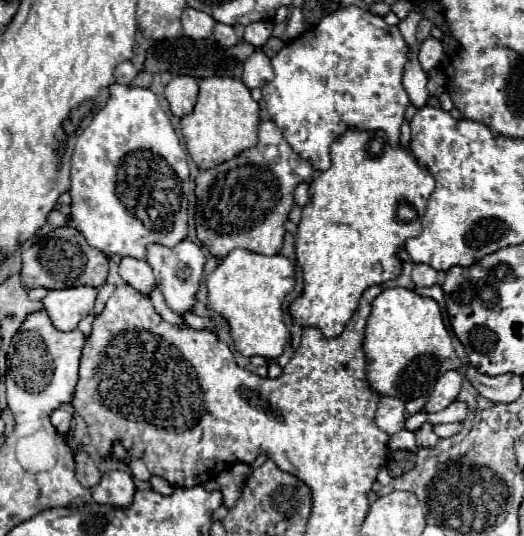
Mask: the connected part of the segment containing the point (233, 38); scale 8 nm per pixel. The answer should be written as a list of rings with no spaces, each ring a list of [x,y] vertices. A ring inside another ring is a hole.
[[[217,24],[213,28],[213,38],[217,44],[221,46],[235,46],[237,44],[237,34],[235,34],[235,28],[233,26],[227,26],[227,24]]]

